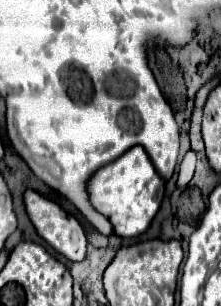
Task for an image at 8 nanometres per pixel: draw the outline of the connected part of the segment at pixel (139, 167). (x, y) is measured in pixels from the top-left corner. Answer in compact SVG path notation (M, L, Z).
M133 146L115 162L103 166L99 172L93 174L89 180L89 198L97 212L107 216L113 224L117 236L137 236L145 232L155 218L161 200L165 196L165 180L155 170L151 158L143 150L143 146Z

